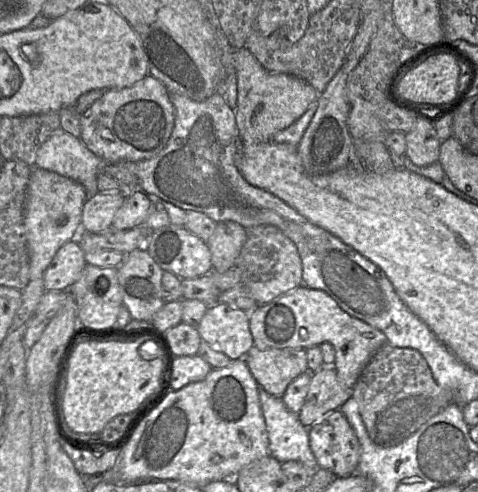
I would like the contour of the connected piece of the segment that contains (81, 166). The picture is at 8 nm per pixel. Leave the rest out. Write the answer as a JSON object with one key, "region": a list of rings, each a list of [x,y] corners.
{"region":[[[59,127],[55,130],[49,138],[41,145],[36,154],[36,159],[34,162],[34,167],[42,168],[48,171],[55,172],[62,176],[68,177],[72,180],[75,180],[81,183],[86,190],[87,198],[93,197],[97,193],[99,193],[97,189],[97,176],[99,175],[103,164],[114,164],[114,163],[106,163],[103,159],[95,155],[92,151],[90,151],[85,144],[81,141],[80,137],[75,137],[68,132],[64,131]]]}

